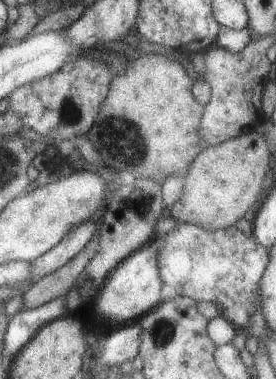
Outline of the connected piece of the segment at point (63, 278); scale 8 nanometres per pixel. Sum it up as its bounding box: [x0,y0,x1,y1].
[20,232,99,311]

